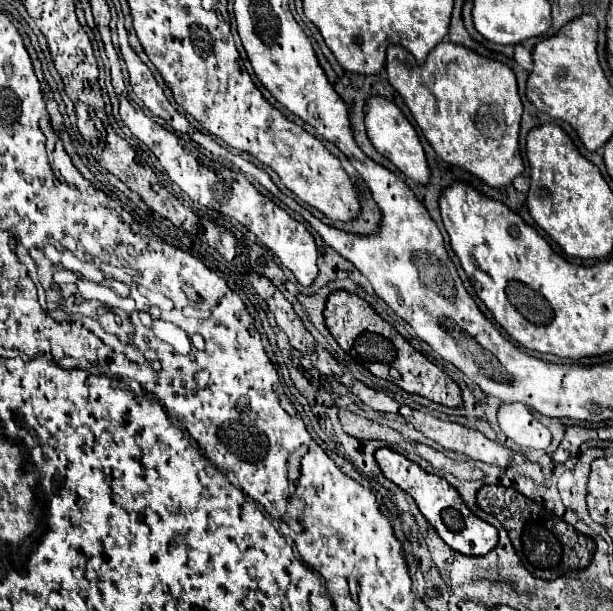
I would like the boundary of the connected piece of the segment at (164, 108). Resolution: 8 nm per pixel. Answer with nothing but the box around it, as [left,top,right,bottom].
[117,17,190,132]

